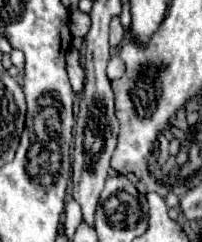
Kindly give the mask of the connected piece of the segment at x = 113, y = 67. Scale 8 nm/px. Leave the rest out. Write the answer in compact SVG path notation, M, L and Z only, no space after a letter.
M113 55L111 61L109 61L109 67L107 67L107 77L109 77L109 81L119 79L123 73L125 73L125 63L121 63L121 57L119 57L119 55Z

